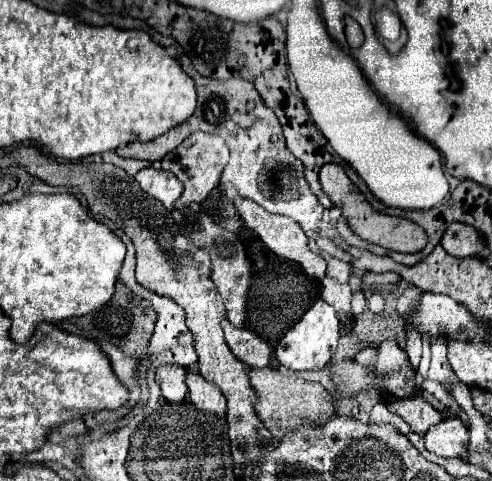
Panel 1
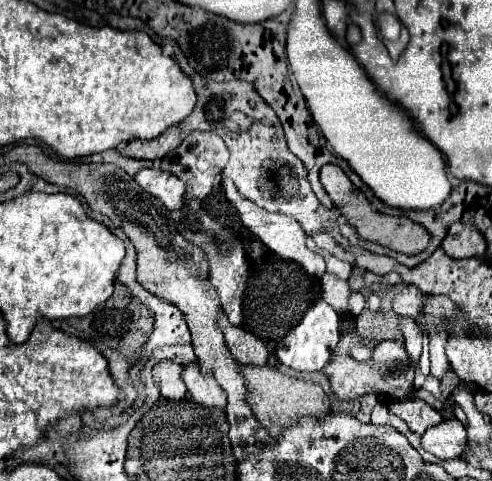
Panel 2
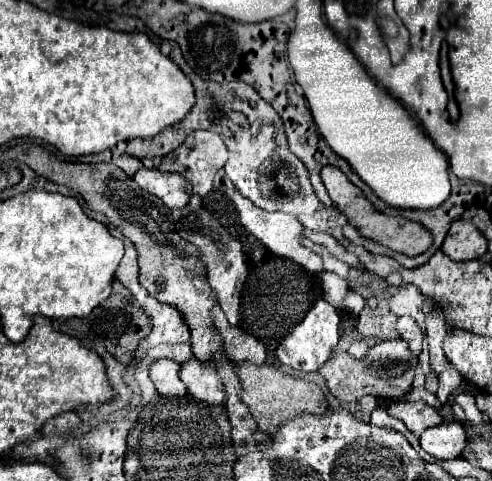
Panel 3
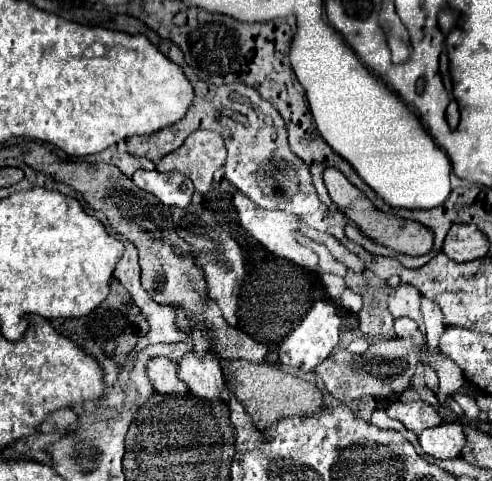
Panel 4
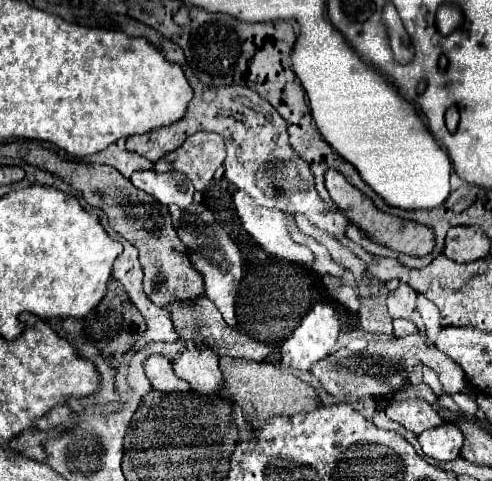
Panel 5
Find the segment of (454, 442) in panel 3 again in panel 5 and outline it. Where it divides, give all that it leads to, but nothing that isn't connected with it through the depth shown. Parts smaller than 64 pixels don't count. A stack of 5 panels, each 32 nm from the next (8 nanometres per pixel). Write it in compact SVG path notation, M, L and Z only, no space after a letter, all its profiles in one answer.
M442 424L438 428L424 430L418 436L422 452L436 460L452 460L460 456L464 436L456 424Z

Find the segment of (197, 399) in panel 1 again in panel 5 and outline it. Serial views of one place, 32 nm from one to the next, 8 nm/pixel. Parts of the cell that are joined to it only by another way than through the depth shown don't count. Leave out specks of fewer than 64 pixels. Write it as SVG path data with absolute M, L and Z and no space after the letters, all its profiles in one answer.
M188 344L188 348L174 360L174 372L178 378L186 380L198 394L212 396L222 388L218 356L212 348L198 350L194 344Z

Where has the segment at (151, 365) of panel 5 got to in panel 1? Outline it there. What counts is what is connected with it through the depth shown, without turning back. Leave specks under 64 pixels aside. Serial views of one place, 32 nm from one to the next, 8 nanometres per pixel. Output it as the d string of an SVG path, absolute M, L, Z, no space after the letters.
M164 364L164 366L158 368L156 382L160 384L162 396L168 402L178 404L186 398L186 394L188 394L186 376L188 376L188 368L182 368L182 366L176 366L176 364Z

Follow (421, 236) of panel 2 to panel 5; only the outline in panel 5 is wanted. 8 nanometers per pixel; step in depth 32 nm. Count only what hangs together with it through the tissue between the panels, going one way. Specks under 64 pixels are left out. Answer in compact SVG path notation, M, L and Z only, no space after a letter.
M332 168L324 174L324 180L326 180L326 188L328 188L334 204L346 214L346 218L352 224L356 224L362 232L366 232L374 242L384 244L384 246L388 246L396 252L408 254L408 256L426 256L432 252L432 248L434 248L434 230L432 228L418 224L418 222L412 222L412 220L404 220L404 218L380 212L372 204L372 200L368 200L368 196L364 196L360 190L356 190L340 172L336 172Z

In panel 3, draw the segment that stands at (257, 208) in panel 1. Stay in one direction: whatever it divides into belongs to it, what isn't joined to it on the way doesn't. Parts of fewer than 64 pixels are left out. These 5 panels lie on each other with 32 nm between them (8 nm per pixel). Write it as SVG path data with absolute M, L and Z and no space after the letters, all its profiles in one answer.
M232 192L230 198L232 198L232 202L234 202L236 210L238 210L238 216L240 216L242 226L244 226L248 232L252 232L270 252L274 252L276 256L288 258L288 260L292 260L292 262L304 266L310 274L320 274L320 272L324 270L322 258L320 258L316 252L312 252L310 248L306 248L306 246L302 244L302 238L304 238L302 232L304 232L304 230L302 230L302 224L296 220L296 216L284 214L284 212L268 212L268 210L262 210L262 208L254 206L254 202L250 202L248 198L244 198L244 196L238 194L238 192Z

